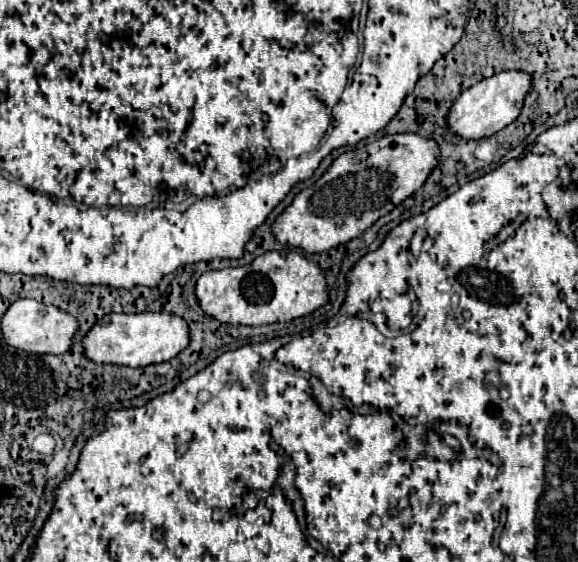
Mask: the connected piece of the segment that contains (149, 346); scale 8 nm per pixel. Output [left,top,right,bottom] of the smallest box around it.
[83,313,189,367]

